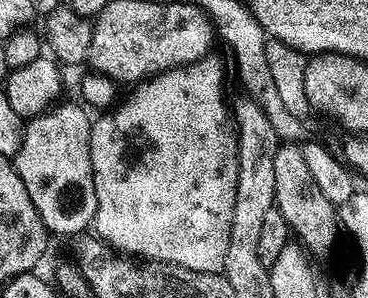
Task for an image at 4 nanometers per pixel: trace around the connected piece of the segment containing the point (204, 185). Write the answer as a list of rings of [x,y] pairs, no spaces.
[[[215,56],[201,58],[187,66],[180,66],[177,70],[165,70],[162,74],[155,74],[153,78],[143,81],[133,87],[134,96],[122,107],[117,107],[111,112],[106,112],[103,118],[95,117],[90,127],[90,155],[92,156],[92,176],[96,184],[96,216],[92,223],[92,230],[97,237],[101,238],[111,250],[122,256],[133,256],[146,262],[167,262],[169,266],[188,268],[192,272],[208,272],[209,274],[222,274],[226,269],[226,257],[228,256],[228,240],[232,232],[232,208],[236,208],[236,176],[238,175],[238,136],[232,125],[232,114],[228,109],[228,100],[222,96],[222,62]]]

